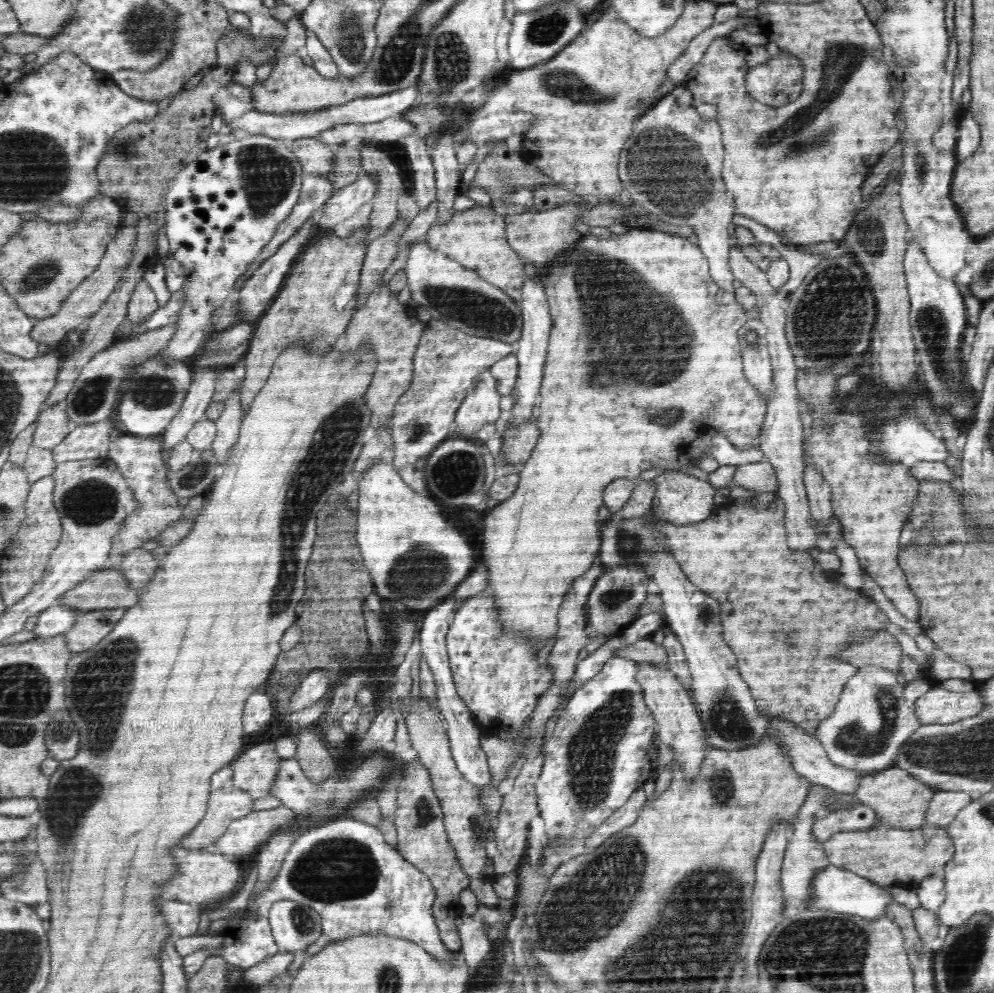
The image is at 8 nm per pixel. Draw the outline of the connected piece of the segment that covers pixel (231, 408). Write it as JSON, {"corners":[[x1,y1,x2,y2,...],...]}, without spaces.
{"corners":[[234,394,227,402,225,412,222,412,220,418,216,420,217,434,212,443,212,452,216,454,220,464,226,462,230,448,236,444,238,428,242,422,242,408,238,402,238,394]]}

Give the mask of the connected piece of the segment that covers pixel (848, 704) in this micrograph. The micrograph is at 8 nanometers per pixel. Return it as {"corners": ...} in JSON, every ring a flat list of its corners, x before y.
{"corners":[[882,668,858,670,858,674,846,682,836,712,816,727,815,737,822,743,828,760,863,774,894,766,900,747,921,725,902,690,892,671,884,672]]}

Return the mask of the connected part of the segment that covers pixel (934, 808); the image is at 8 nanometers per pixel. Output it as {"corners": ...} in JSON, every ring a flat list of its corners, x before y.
{"corners":[[939,790,930,799,925,824,945,828,973,798,962,791]]}

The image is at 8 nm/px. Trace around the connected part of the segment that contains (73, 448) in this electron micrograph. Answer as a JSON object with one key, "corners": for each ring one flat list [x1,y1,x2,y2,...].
{"corners":[[108,419,96,424,82,424,71,430,68,437,52,449,56,465,69,461,100,461,108,458,113,429,112,420]]}

